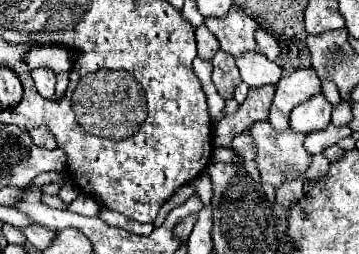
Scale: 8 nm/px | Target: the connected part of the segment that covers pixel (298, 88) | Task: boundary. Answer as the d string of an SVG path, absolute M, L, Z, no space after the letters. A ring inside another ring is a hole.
M313 68L295 70L291 76L281 78L275 90L269 124L277 130L289 128L289 112L321 92L321 80Z

